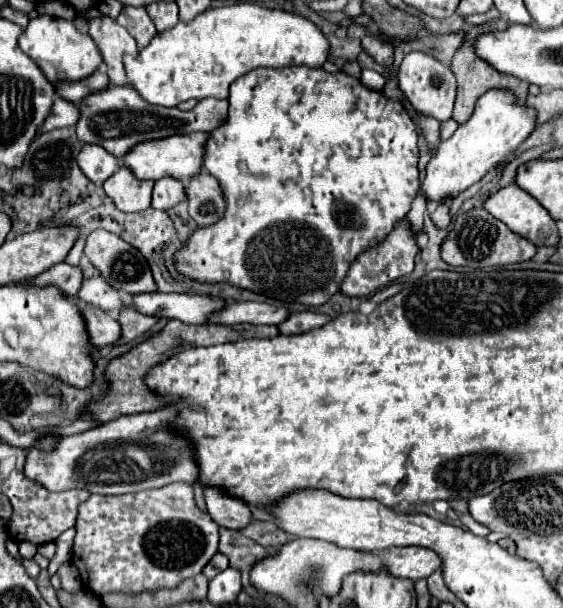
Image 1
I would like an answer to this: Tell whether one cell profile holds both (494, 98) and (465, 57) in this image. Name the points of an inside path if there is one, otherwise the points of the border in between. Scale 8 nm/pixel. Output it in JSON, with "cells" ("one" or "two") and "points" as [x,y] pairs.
{"cells":"two","points":[[460,124],[469,120],[477,101],[493,87],[510,89],[519,96],[521,101],[526,100]]}

